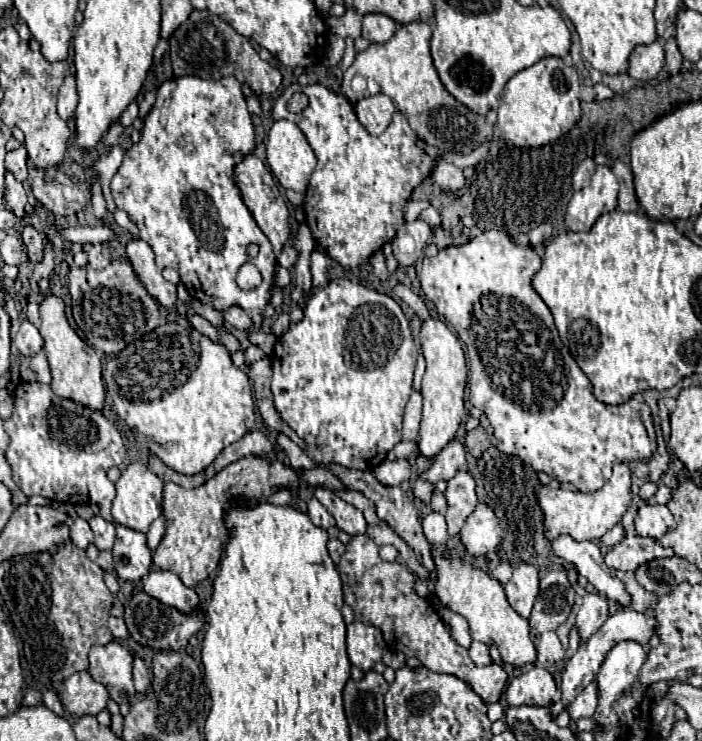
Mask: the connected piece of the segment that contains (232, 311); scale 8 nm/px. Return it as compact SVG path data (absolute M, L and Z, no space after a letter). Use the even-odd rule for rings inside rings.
M230 306L230 308L224 312L224 320L226 320L228 324L232 324L234 328L238 328L238 330L250 330L250 326L252 326L250 316L248 316L242 308L238 308L238 306Z

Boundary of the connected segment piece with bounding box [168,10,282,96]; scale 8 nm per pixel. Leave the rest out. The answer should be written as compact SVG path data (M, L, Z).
M194 10L190 18L180 24L180 28L170 36L170 62L174 68L174 76L198 76L220 80L224 76L234 76L242 84L248 84L256 96L270 96L282 84L282 74L278 68L264 62L258 52L252 48L250 40L240 36L230 24L222 22L218 16L210 12Z

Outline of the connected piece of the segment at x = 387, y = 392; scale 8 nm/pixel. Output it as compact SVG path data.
M334 278L328 282L326 288L308 296L306 306L304 306L304 318L300 322L292 322L288 332L278 336L278 340L274 344L274 352L270 356L272 370L274 370L274 376L272 376L274 408L278 410L280 418L306 442L304 452L310 456L310 460L314 464L318 464L318 466L340 464L344 468L354 468L354 470L374 470L386 458L386 454L402 440L402 414L404 414L404 406L412 392L412 376L414 376L416 356L418 356L418 348L414 344L408 320L406 320L402 308L390 296L380 294L376 290L368 290L362 284L350 282L348 278Z

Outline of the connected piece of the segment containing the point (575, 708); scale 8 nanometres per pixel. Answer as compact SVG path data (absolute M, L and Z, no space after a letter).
M590 682L578 696L576 700L568 706L568 714L570 718L576 722L578 718L590 718L596 710L598 704L598 690L596 690L596 682Z

